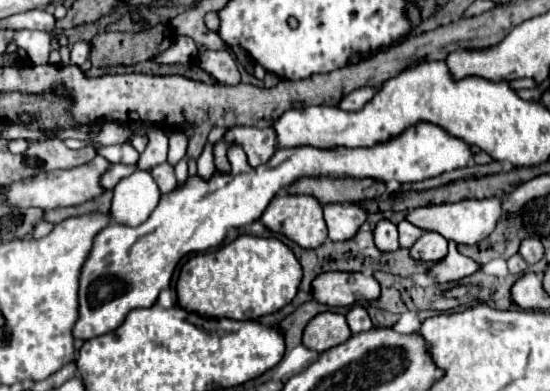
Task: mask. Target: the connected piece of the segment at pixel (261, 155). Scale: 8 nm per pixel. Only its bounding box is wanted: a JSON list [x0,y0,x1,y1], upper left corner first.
[216,127,276,171]

